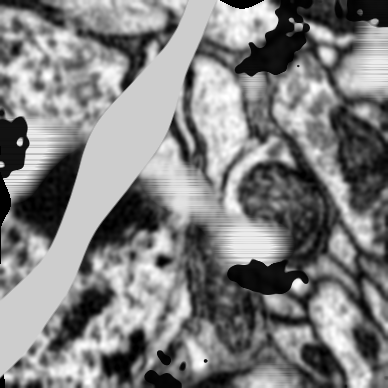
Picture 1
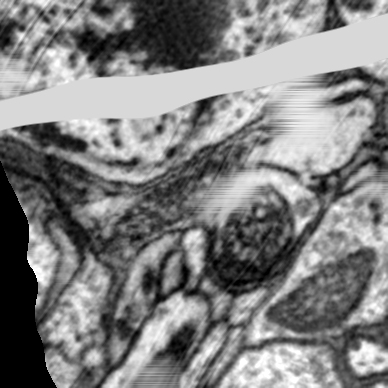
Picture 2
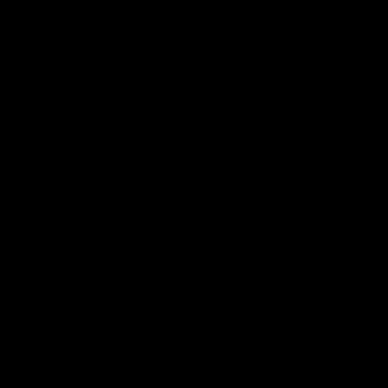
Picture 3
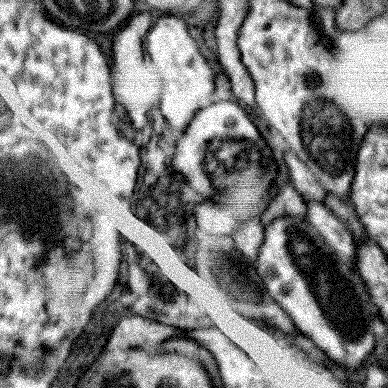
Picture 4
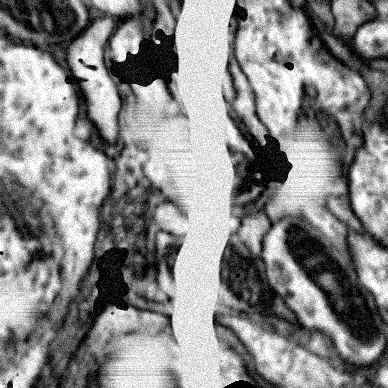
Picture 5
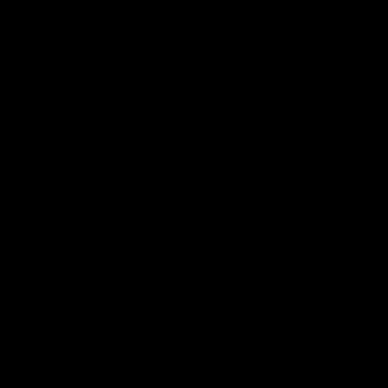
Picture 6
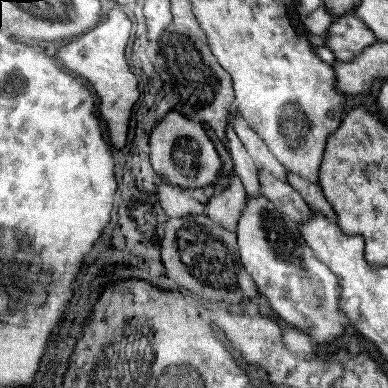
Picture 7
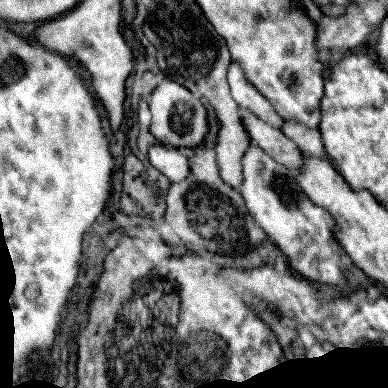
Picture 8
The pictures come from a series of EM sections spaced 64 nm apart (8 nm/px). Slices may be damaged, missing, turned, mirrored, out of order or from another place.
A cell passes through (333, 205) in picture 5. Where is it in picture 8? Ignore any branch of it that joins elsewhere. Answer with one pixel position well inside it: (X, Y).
(310, 142)

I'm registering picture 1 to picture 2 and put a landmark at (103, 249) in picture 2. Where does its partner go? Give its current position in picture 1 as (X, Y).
(240, 354)

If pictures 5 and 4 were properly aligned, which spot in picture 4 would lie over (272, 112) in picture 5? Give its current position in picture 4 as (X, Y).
(271, 99)

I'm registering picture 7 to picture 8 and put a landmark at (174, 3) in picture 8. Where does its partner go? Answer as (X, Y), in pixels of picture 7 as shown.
(183, 34)

